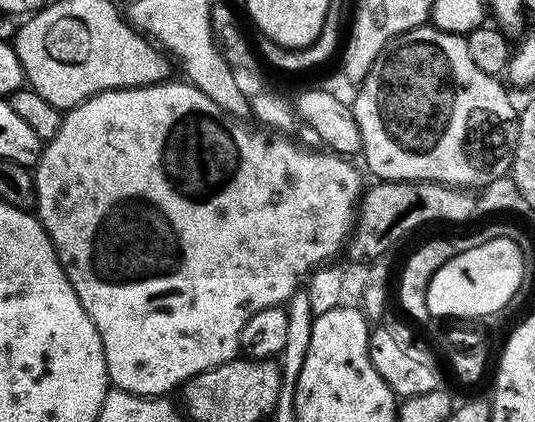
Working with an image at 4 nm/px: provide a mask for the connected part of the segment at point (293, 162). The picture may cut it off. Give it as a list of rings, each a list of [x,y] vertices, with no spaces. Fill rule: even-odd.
[[[186,80],[175,81],[159,82],[155,86],[134,86],[128,90],[102,90],[100,94],[95,94],[92,98],[87,98],[81,104],[77,104],[73,109],[64,113],[61,132],[57,132],[57,136],[53,136],[53,140],[44,145],[43,153],[39,155],[39,161],[33,167],[35,191],[37,192],[37,200],[35,201],[37,217],[43,223],[43,227],[47,230],[47,235],[50,236],[51,242],[55,246],[59,262],[65,268],[65,276],[69,276],[69,284],[73,284],[73,292],[77,292],[77,300],[81,300],[81,308],[85,308],[85,312],[89,312],[89,320],[93,320],[93,324],[101,336],[110,385],[114,389],[124,390],[130,394],[140,394],[143,398],[158,398],[170,395],[172,393],[170,390],[173,390],[173,392],[178,391],[184,382],[189,381],[191,377],[197,376],[201,371],[217,368],[219,365],[231,360],[233,352],[239,350],[241,328],[245,328],[245,323],[249,321],[249,316],[261,312],[261,308],[283,306],[290,302],[295,291],[300,289],[301,283],[312,271],[324,265],[328,260],[334,259],[331,257],[338,250],[340,253],[344,249],[355,224],[359,199],[365,189],[365,182],[359,179],[358,168],[351,163],[354,161],[338,154],[330,153],[323,148],[308,148],[295,142],[294,146],[290,142],[291,138],[287,136],[271,136],[273,138],[267,139],[265,136],[267,134],[262,129],[250,130],[246,126],[248,123],[244,119],[234,118],[229,112],[225,112],[220,106],[213,104],[213,100],[209,100],[209,96],[205,96],[205,92],[201,92],[190,82]]]

